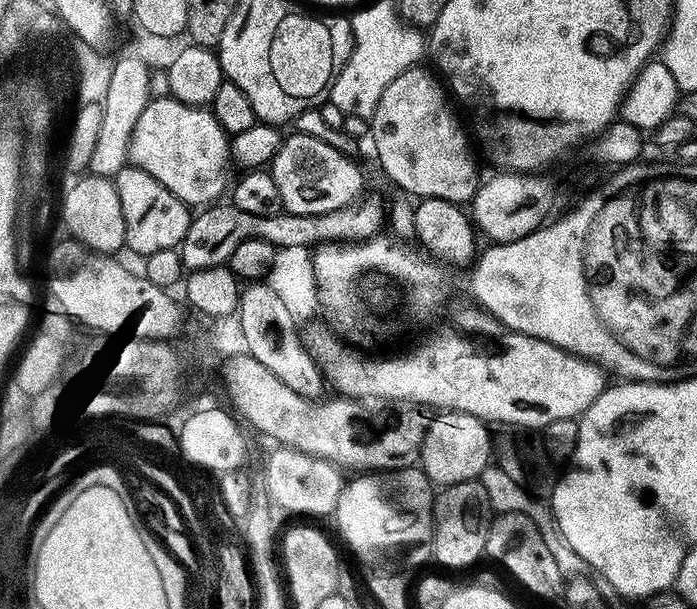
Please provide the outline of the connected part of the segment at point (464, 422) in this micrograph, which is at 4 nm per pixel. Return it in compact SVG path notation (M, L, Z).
M444 410L433 415L422 438L418 461L429 481L433 485L443 486L479 478L494 456L494 436L488 433L488 428L489 425L474 414Z

